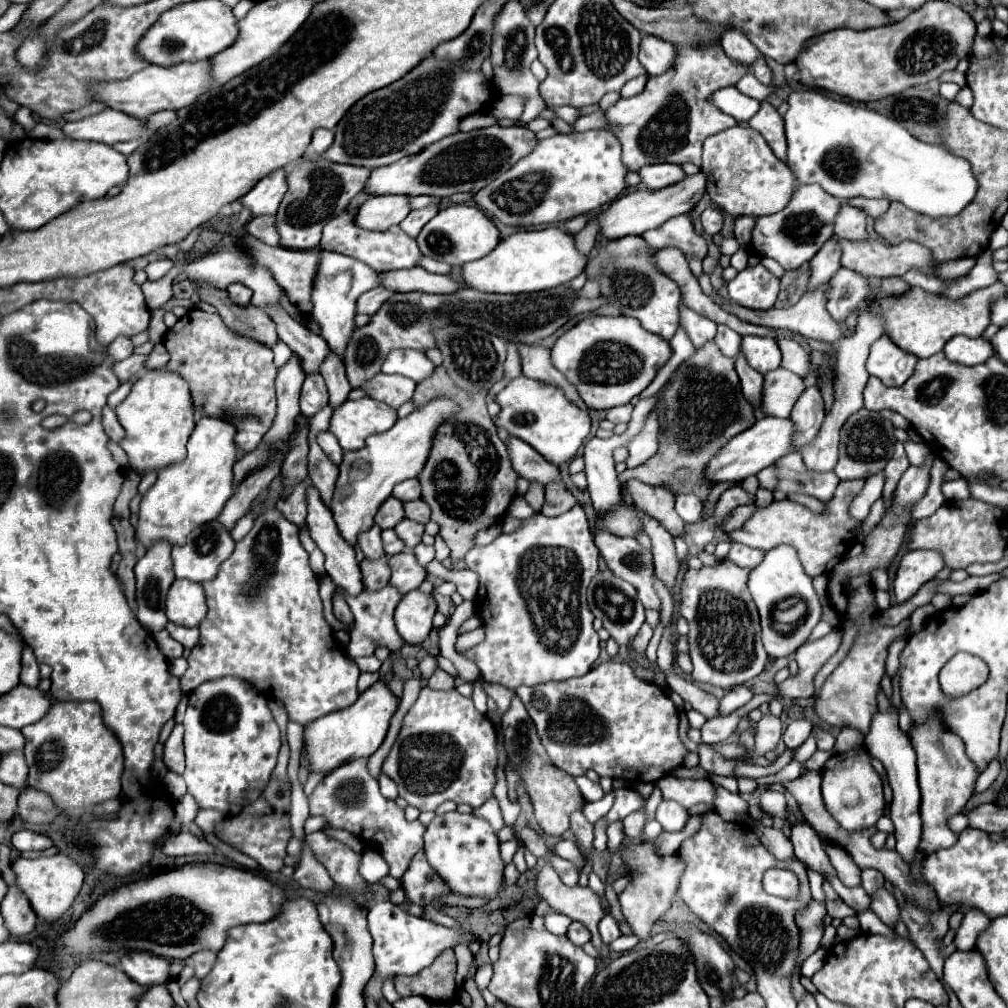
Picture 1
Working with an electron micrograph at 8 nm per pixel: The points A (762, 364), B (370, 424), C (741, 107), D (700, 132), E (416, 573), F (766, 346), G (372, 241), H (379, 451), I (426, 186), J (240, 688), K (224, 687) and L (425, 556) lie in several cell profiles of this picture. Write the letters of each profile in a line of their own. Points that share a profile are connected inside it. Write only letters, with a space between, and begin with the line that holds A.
A F
B
C
D
E
G
H
I
J K
L

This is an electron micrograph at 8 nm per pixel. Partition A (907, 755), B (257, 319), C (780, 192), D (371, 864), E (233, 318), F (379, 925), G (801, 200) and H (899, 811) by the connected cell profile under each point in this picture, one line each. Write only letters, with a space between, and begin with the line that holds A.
A H
B E
C
D
F
G

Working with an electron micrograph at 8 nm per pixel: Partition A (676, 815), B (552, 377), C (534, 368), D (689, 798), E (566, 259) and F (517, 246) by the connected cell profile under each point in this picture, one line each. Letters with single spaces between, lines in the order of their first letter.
A
B C
D
E F

